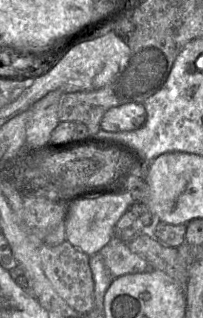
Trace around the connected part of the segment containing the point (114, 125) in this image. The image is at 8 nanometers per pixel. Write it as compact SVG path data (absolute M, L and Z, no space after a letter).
M127 103L107 110L100 125L108 132L131 131L142 127L146 118L143 103Z

